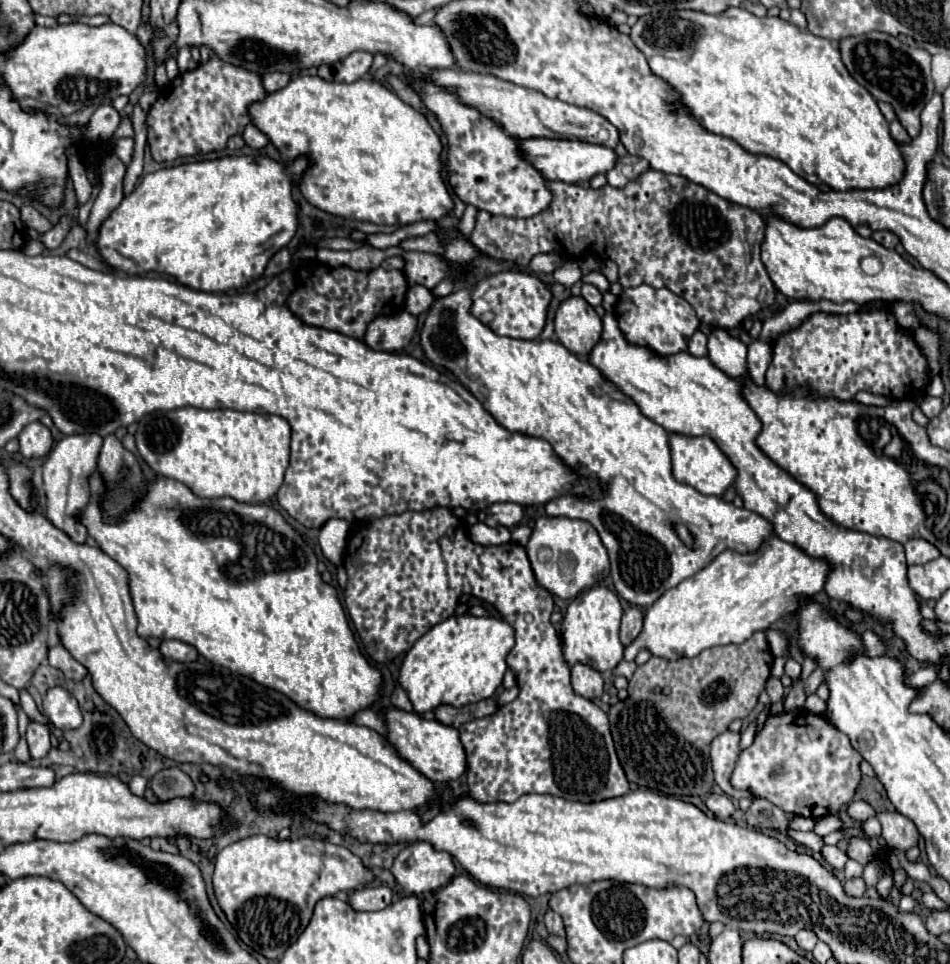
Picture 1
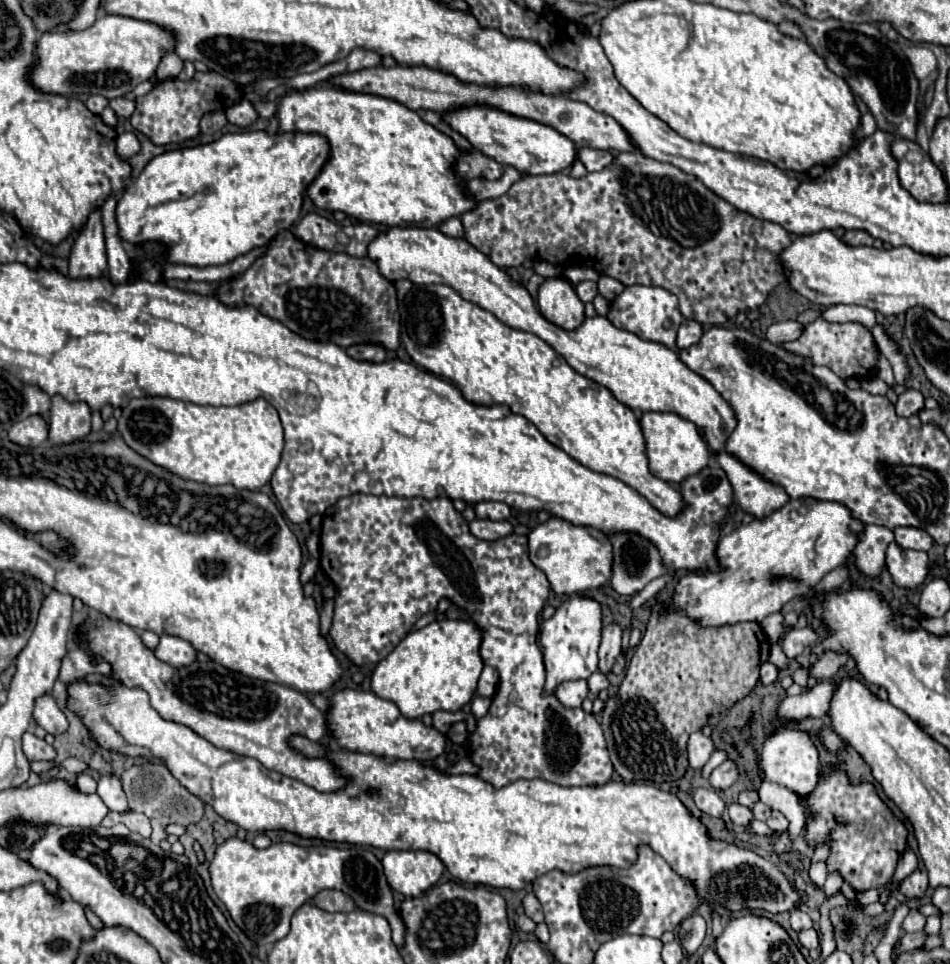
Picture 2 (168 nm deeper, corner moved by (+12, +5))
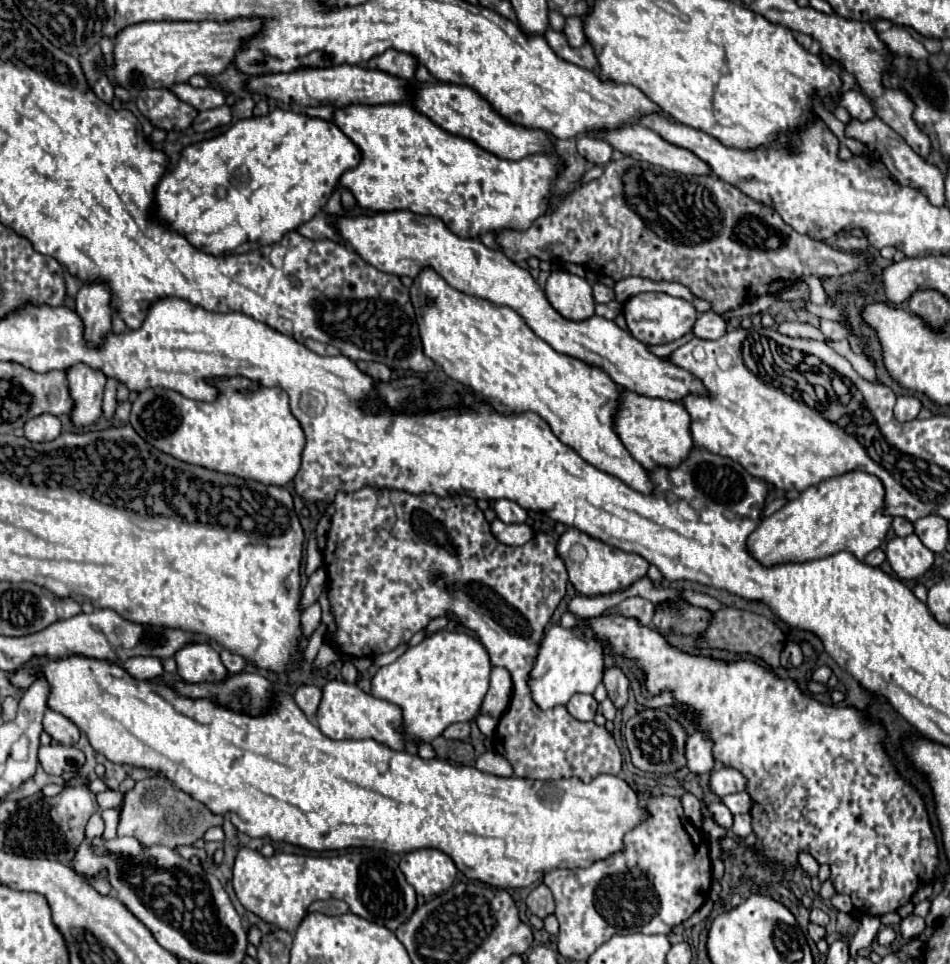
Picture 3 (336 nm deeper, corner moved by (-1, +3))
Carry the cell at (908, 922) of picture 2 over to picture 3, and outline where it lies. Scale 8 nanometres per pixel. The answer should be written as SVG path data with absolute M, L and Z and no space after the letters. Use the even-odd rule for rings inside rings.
M909 915L899 925L899 933L901 933L903 939L913 939L913 937L921 935L923 929L925 929L925 921L919 915Z

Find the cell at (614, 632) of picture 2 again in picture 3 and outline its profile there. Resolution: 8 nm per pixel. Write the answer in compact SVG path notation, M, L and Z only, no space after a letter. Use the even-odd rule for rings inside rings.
M609 667L603 677L603 685L607 689L607 697L613 701L617 709L623 709L627 705L627 693L629 693L629 681L625 673L619 667Z

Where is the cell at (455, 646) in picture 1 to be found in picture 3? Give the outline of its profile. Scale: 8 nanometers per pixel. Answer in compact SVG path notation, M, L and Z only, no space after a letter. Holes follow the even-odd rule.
M437 631L435 635L425 637L419 645L407 649L401 657L397 657L391 665L381 667L373 679L371 679L371 695L377 699L385 699L403 711L401 721L401 735L409 745L419 743L431 743L435 737L439 737L451 723L459 721L471 721L479 713L479 707L483 703L483 697L489 687L489 671L491 661L485 647L467 633L449 633L449 631Z

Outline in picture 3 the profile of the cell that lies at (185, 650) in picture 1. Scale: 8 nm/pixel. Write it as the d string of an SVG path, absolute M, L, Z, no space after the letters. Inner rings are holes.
M195 643L195 647L183 647L179 655L175 655L177 671L187 683L219 683L229 673L219 659L219 651L215 647L207 647L207 643Z

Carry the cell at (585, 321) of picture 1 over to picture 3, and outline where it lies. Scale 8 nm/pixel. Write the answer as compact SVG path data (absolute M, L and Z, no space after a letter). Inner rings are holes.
M565 269L551 271L545 283L545 295L549 303L567 319L583 321L595 313L591 285L583 277Z

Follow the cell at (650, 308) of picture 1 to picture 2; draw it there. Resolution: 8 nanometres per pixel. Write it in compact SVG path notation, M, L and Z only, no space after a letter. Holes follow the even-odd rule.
M632 285L626 287L612 303L608 319L618 327L626 329L640 339L662 343L670 349L676 349L676 331L680 323L684 321L680 309L678 309L678 297L662 287L644 287L644 285Z

